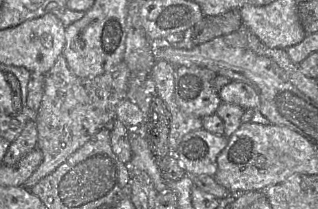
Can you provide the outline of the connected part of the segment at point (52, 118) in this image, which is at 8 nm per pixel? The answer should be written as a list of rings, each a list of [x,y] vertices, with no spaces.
[[[63,55],[58,57],[44,75],[43,96],[36,115],[37,148],[41,150],[43,159],[25,181],[26,188],[30,189],[51,174],[102,128],[108,128],[111,132],[112,121],[116,118],[116,107],[127,99],[130,76],[131,71],[123,60],[99,76],[79,77],[69,69]]]

